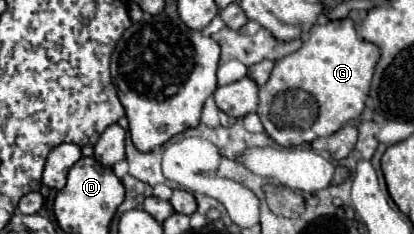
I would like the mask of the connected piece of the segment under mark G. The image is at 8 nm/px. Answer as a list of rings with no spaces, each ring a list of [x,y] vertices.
[[[350,18],[332,20],[328,24],[314,24],[308,42],[304,42],[302,48],[296,50],[294,54],[278,60],[274,64],[274,72],[270,74],[270,80],[260,88],[258,116],[264,124],[266,134],[274,138],[280,146],[298,146],[312,142],[320,136],[330,136],[346,122],[356,120],[364,110],[370,90],[370,80],[372,80],[370,76],[374,74],[378,54],[380,50],[374,44],[368,44],[366,40],[360,40],[356,36]]]

